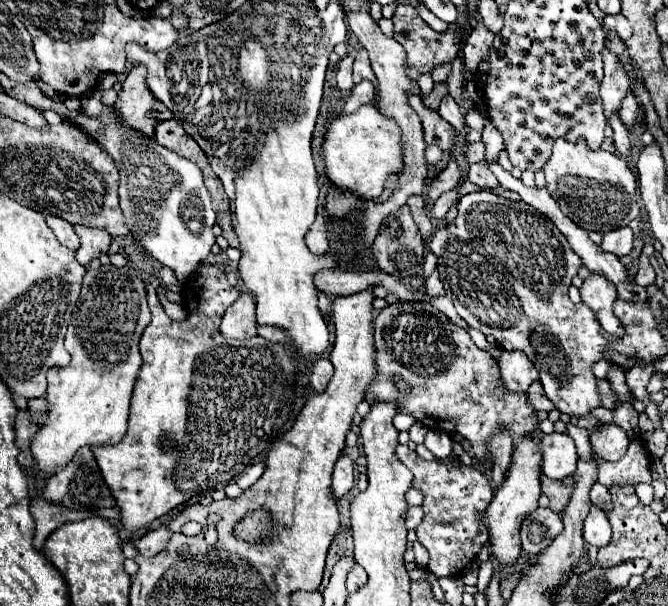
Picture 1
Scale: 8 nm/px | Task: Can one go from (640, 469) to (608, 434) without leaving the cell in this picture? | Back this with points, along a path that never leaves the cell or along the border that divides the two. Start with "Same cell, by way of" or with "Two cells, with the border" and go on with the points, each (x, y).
Two cells, with the border (599, 460), (607, 462), (620, 461), (620, 459), (627, 453), (631, 440)

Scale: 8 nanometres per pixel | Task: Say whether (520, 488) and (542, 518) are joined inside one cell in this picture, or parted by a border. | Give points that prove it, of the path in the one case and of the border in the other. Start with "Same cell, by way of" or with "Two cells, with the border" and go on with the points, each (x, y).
Two cells, with the border (522, 557), (523, 551), (520, 537), (520, 529), (522, 523), (524, 522), (524, 519), (527, 519), (537, 508), (539, 508)

